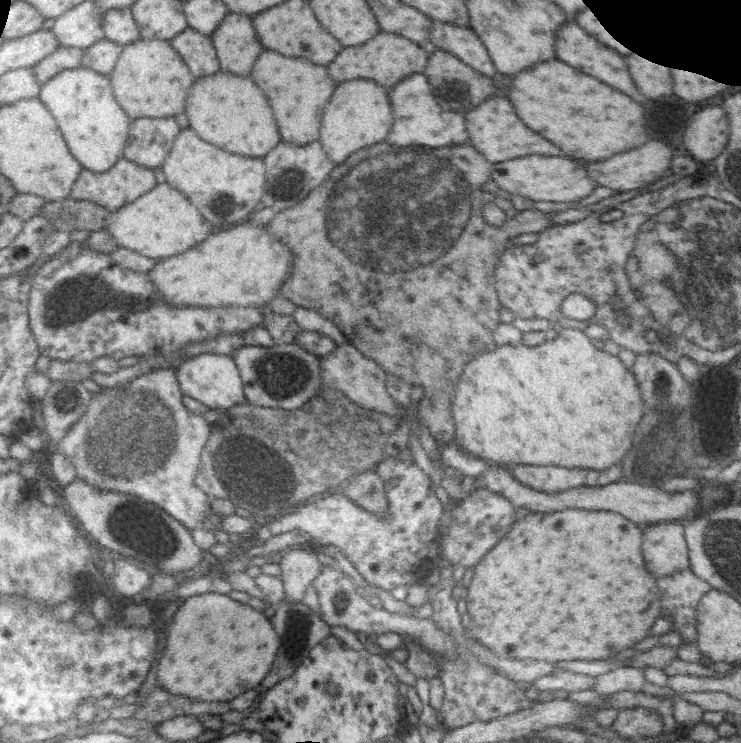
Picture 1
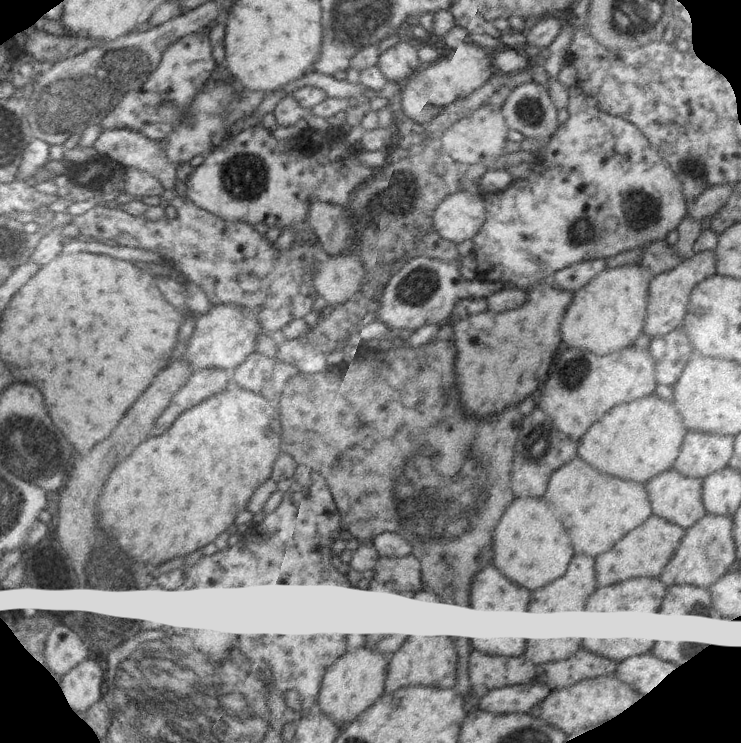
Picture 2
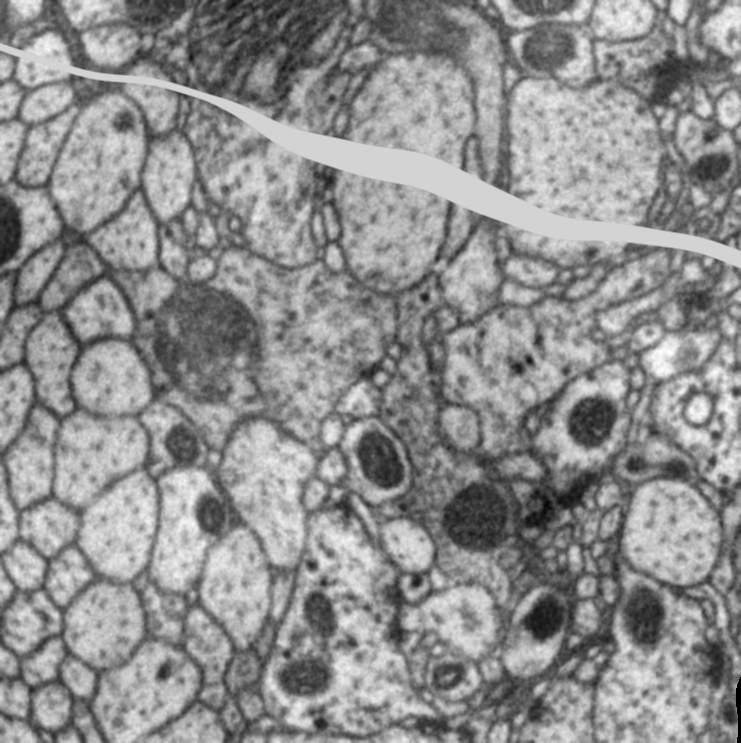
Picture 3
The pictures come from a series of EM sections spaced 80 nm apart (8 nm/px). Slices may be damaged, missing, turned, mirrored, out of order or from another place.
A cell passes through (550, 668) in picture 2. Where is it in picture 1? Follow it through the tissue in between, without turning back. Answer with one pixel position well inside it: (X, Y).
(392, 16)

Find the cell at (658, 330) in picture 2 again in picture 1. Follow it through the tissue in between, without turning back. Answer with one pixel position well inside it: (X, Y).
(126, 181)

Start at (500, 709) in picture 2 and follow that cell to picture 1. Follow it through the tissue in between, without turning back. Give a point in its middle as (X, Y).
(463, 42)

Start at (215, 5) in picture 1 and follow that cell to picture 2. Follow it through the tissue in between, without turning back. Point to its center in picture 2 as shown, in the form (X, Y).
(723, 492)

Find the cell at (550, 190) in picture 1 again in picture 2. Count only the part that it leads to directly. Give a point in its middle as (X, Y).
(353, 685)

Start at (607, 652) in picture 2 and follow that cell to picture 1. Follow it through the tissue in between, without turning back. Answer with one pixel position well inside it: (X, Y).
(345, 12)

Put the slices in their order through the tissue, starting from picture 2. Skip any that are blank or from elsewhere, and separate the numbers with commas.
2, 3, 1

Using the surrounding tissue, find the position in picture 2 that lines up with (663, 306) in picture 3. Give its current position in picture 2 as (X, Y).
(116, 193)

